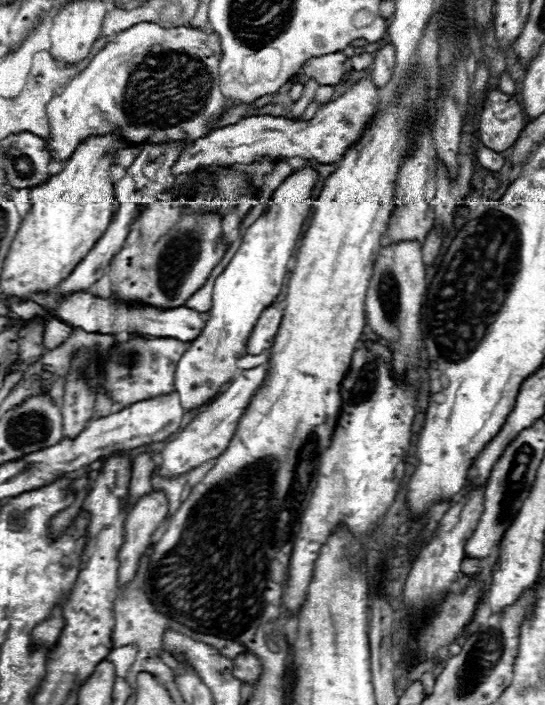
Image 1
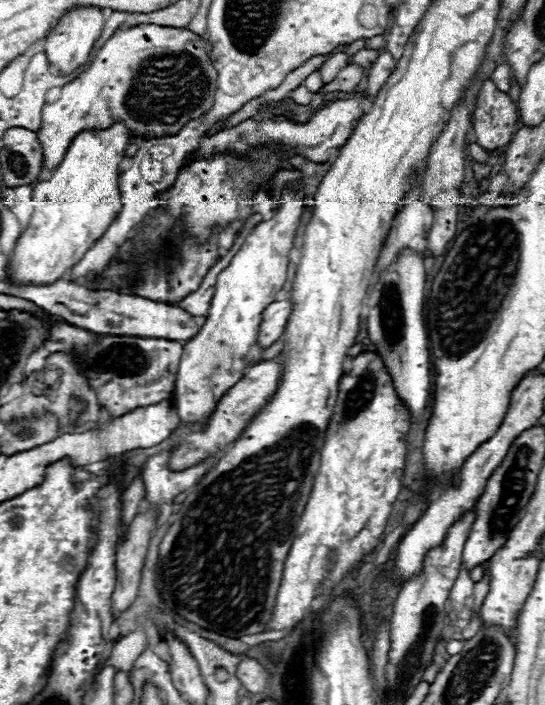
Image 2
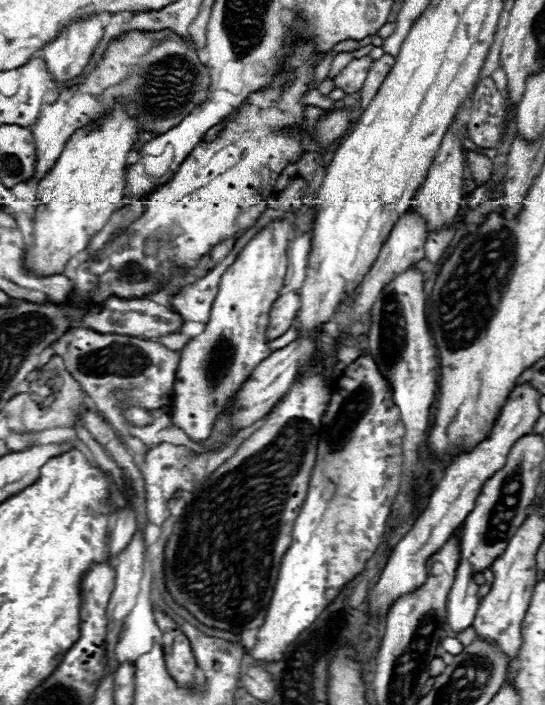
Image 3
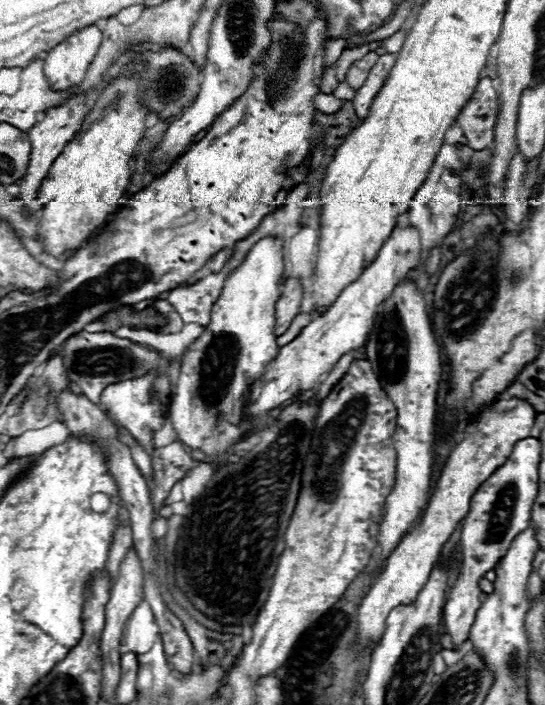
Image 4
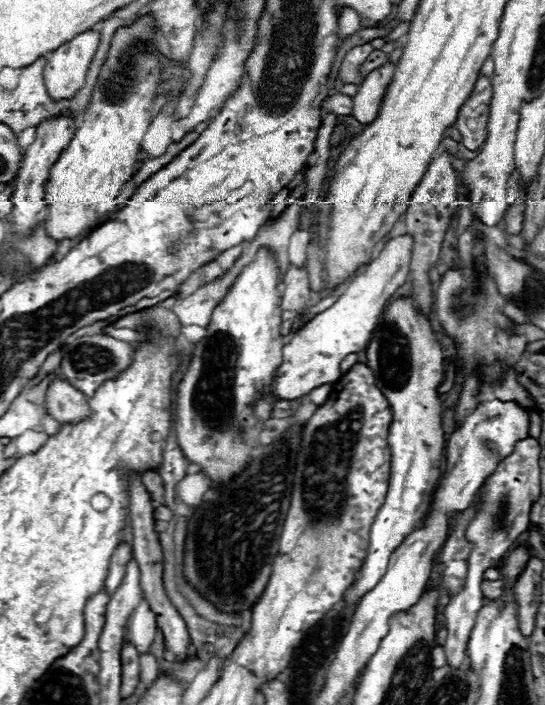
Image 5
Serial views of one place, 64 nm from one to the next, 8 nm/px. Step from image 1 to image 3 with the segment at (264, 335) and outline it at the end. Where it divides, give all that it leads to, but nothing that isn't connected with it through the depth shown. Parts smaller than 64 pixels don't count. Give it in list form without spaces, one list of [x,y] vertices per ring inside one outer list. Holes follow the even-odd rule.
[[[288,292],[282,294],[274,304],[272,310],[268,314],[270,322],[268,322],[268,330],[266,330],[266,338],[268,342],[276,340],[278,336],[282,336],[294,322],[294,316],[300,308],[300,296],[296,292]]]

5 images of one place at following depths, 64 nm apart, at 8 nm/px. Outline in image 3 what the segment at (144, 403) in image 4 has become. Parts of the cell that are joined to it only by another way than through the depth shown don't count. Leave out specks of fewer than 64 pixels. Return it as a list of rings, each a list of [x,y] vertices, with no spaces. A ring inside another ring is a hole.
[[[128,408],[126,420],[130,420],[134,426],[146,426],[152,422],[152,416],[144,408]]]

